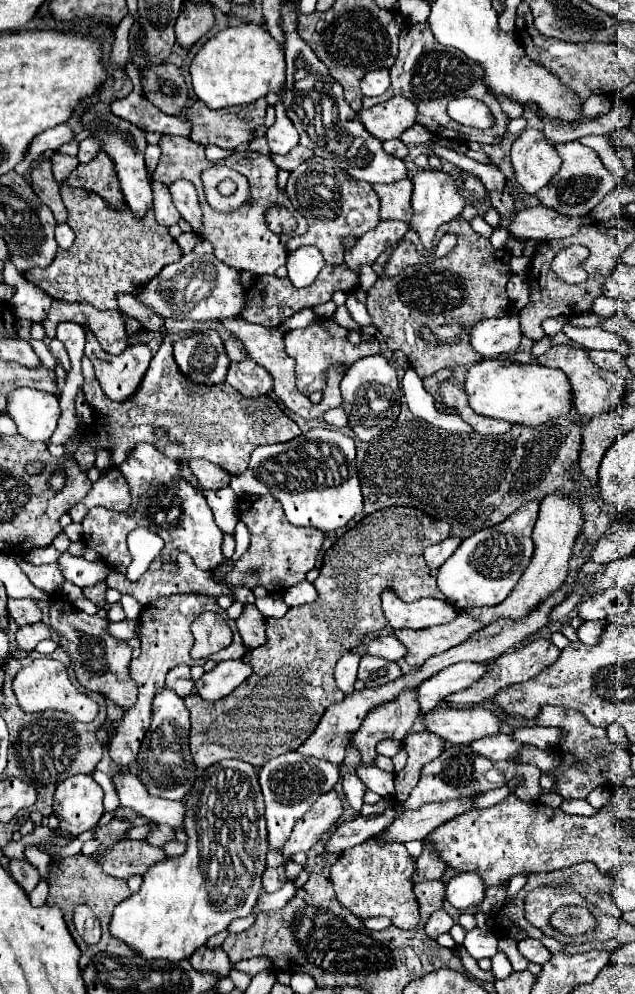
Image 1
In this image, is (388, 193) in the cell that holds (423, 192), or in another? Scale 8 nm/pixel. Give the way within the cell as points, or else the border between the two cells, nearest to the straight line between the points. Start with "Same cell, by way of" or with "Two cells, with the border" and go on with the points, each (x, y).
Two cells, with the border (410, 225), (411, 218), (413, 217), (411, 198), (413, 195), (414, 186), (412, 180)

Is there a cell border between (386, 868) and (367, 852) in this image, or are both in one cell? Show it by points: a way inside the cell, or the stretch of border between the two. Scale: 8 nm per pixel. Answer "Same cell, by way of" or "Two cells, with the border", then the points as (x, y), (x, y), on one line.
Same cell, by way of (388, 865)

